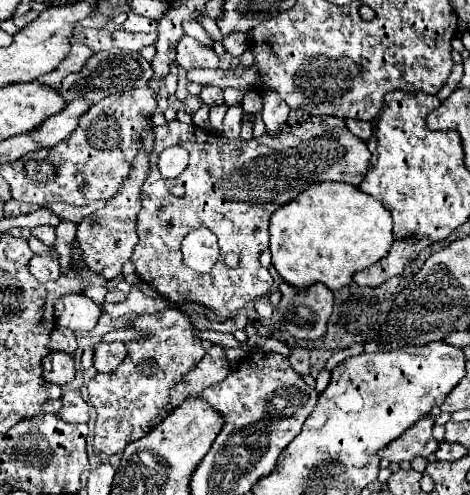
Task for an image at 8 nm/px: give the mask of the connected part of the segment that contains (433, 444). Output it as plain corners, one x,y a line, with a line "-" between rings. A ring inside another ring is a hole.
426,415
420,419
420,423
416,423
416,427
410,427
404,431
404,435
400,435
400,439
394,439
388,447
384,447
380,451
380,457
394,463
404,463
412,461
414,457
432,455
438,447
438,441
432,437
432,427
434,419

